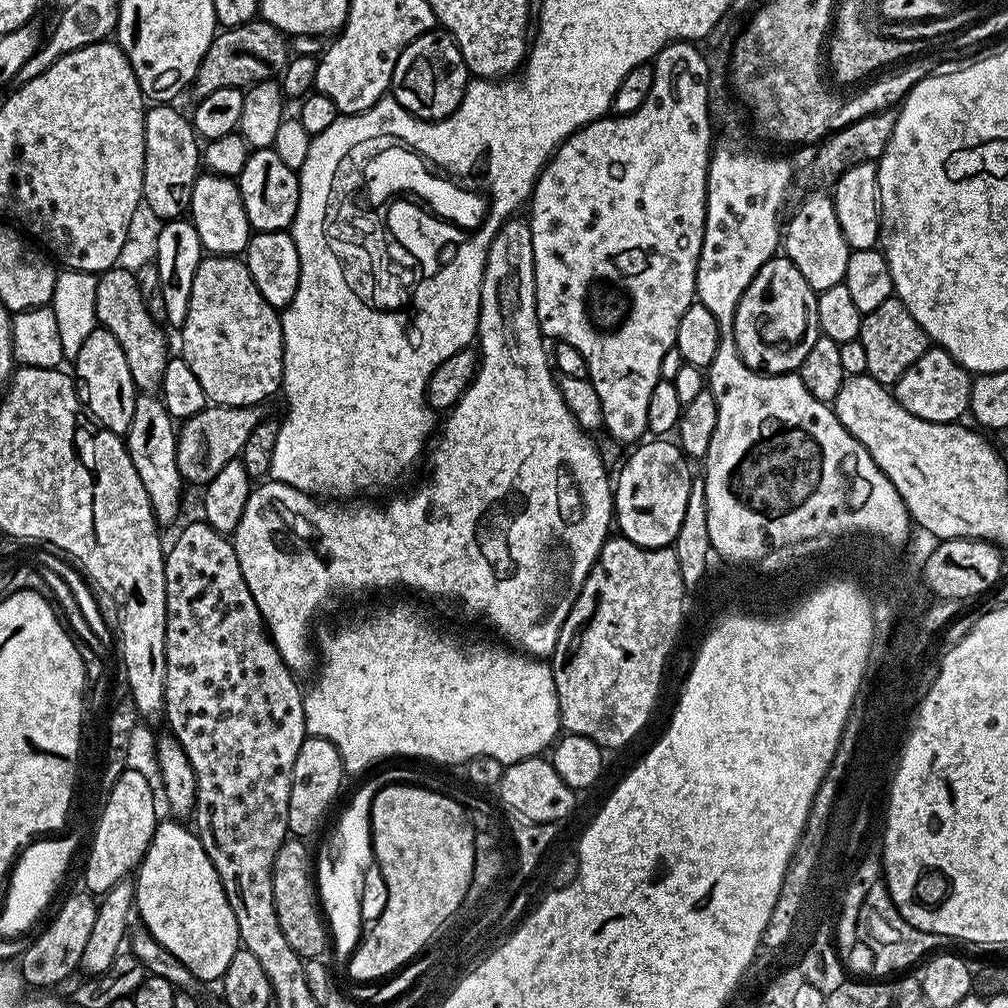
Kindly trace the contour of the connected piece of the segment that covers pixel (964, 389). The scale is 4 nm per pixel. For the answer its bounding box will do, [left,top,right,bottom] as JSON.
[894,346,973,424]

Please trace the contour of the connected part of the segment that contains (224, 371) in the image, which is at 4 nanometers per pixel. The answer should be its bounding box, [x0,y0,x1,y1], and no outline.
[179,254,284,406]

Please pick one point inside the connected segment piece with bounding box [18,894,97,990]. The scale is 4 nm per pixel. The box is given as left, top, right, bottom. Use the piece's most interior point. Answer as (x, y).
(55, 954)

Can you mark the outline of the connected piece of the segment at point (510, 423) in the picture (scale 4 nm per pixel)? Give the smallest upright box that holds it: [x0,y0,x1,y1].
[230,218,614,674]

